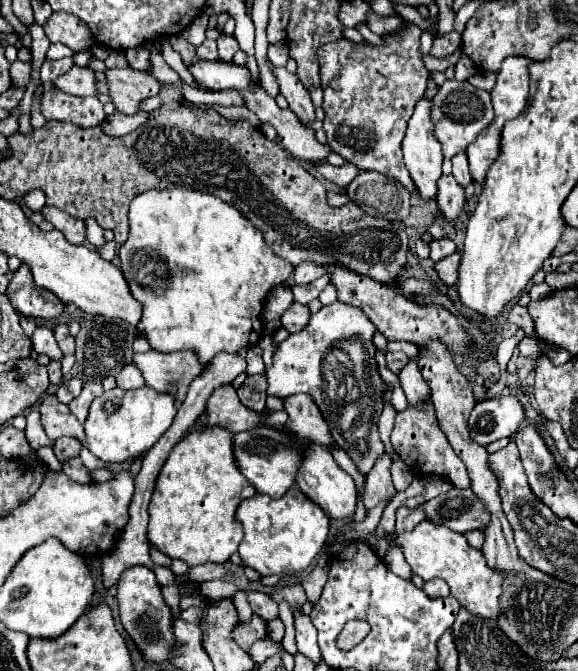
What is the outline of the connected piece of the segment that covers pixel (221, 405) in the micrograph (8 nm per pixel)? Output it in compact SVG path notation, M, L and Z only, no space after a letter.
M232 385L218 387L212 397L206 403L206 413L208 413L208 425L220 425L220 427L232 427L234 433L246 431L246 429L256 429L256 427L284 427L286 425L286 411L270 411L266 409L268 415L262 415L250 407L246 407L240 399L238 393Z

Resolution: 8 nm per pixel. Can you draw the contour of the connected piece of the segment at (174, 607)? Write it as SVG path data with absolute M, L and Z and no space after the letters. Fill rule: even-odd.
M174 584L163 586L162 595L165 599L165 602L171 608L172 615L174 615L174 617L178 617L178 613L180 613L179 603L181 599L179 587Z

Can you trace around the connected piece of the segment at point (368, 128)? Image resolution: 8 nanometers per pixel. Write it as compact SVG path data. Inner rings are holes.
M408 23L404 31L386 37L384 47L356 45L348 39L326 43L318 51L320 79L324 89L324 131L334 153L358 169L372 169L394 177L412 195L418 193L402 159L402 139L416 99L426 91L430 71L420 51L422 29Z

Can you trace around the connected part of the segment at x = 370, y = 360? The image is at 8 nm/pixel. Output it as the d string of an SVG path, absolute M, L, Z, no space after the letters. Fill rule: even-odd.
M336 301L314 313L310 317L308 327L304 327L300 333L292 333L286 341L282 341L274 353L272 367L266 369L268 395L284 399L296 393L308 393L314 397L330 427L332 437L350 455L350 459L356 463L358 471L364 477L370 473L376 459L386 453L378 427L368 427L368 435L354 435L356 431L350 431L360 429L352 427L356 419L372 415L380 417L384 409L382 395L386 383L378 373L376 345L372 341L374 333L374 323L366 317L366 313L360 307ZM326 373L332 373L338 381L356 381L356 399L326 399Z

